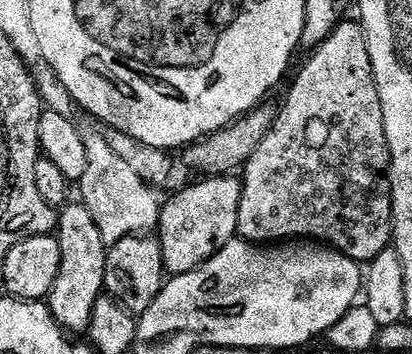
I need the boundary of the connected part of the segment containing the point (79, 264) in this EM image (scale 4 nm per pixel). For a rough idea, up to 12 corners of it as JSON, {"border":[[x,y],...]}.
{"border":[[81,202],[61,208],[60,273],[48,306],[89,332],[106,291],[108,245]]}

